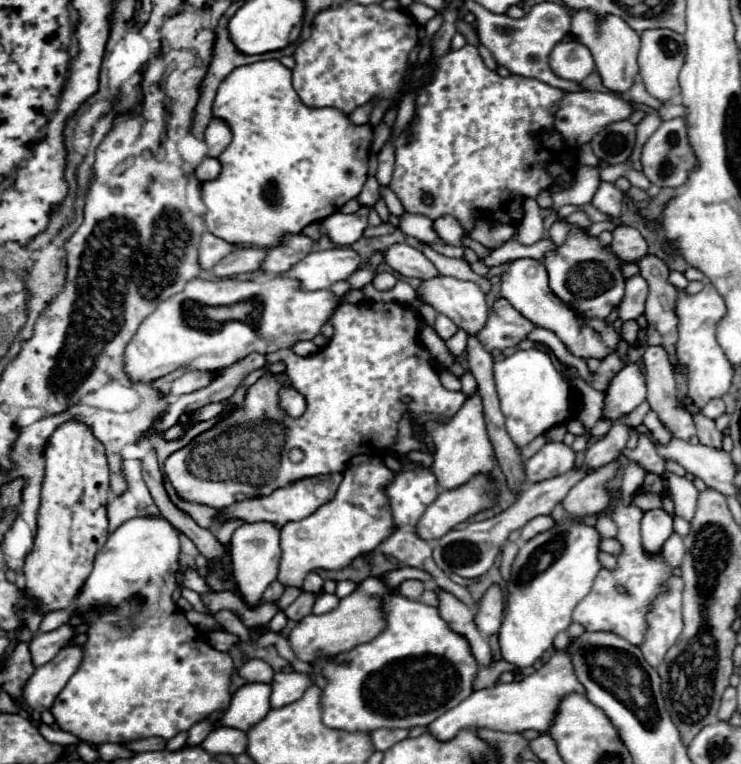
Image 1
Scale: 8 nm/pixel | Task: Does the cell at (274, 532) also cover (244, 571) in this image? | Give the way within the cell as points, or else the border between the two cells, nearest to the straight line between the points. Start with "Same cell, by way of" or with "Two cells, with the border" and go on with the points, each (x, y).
Same cell, by way of (262, 555)

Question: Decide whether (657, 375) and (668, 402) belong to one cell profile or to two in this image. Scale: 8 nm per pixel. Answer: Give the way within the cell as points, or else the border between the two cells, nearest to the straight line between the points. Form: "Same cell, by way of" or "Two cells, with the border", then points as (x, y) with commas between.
Same cell, by way of (664, 404)

